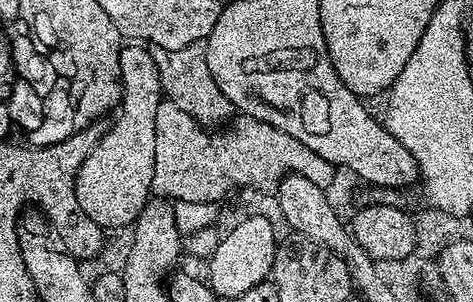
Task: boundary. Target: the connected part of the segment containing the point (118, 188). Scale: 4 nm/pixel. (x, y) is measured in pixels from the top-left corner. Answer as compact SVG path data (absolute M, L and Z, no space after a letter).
M129 43L122 48L119 59L119 76L122 87L119 108L121 107L122 111L118 115L115 125L109 131L107 129L102 134L100 141L96 143L95 149L88 154L86 161L83 161L83 165L80 166L79 173L76 174L75 185L76 200L79 203L79 207L83 210L83 213L86 213L87 217L91 218L91 221L95 221L95 223L105 231L116 231L120 230L122 227L132 226L136 222L138 216L141 215L142 210L145 208L152 196L155 171L155 118L156 110L159 109L161 100L164 98L164 91L162 89L161 78L159 77L158 65L154 61L152 52L144 44Z

